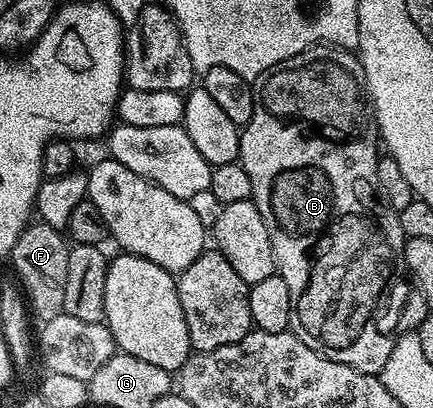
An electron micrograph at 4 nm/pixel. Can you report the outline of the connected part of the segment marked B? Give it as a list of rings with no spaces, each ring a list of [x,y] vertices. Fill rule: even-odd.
[[[321,44],[304,50],[300,54],[290,56],[286,60],[276,63],[267,74],[259,79],[258,89],[255,91],[256,107],[254,108],[254,116],[247,122],[240,131],[240,156],[239,164],[242,168],[246,168],[246,176],[250,176],[250,188],[252,189],[251,202],[256,205],[258,212],[262,212],[262,220],[268,229],[270,236],[270,244],[272,245],[272,254],[276,258],[276,270],[282,276],[282,280],[286,280],[286,288],[290,288],[290,304],[292,305],[292,325],[291,333],[298,336],[298,340],[302,340],[302,344],[306,344],[306,348],[314,348],[314,352],[318,352],[322,356],[326,356],[330,360],[334,360],[338,364],[346,364],[350,368],[354,368],[363,374],[379,375],[382,368],[386,368],[386,360],[390,360],[390,352],[392,351],[393,339],[387,338],[386,335],[380,334],[380,326],[376,323],[376,305],[384,302],[388,298],[388,293],[396,286],[396,281],[400,278],[400,270],[404,266],[404,244],[405,237],[400,227],[400,216],[397,211],[389,208],[382,201],[381,195],[378,193],[378,160],[382,157],[381,151],[378,149],[378,131],[376,129],[376,112],[372,108],[372,100],[368,97],[368,84],[364,81],[364,69],[360,63],[359,57],[353,51],[345,50],[335,44]]]

